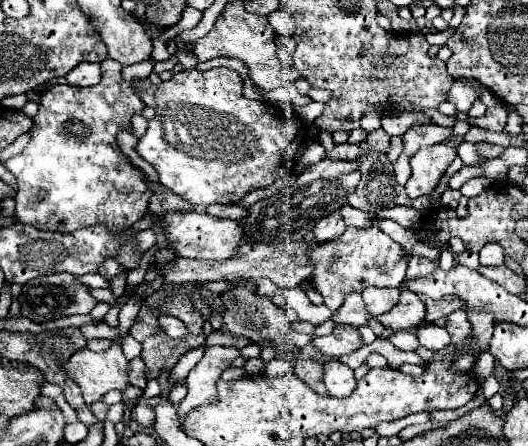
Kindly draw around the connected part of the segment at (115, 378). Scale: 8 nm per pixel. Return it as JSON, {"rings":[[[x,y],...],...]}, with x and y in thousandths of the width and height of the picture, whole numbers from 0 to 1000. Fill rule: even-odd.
{"rings":[[[214,767],[195,789],[172,789],[169,780],[142,789],[123,830],[153,865],[165,910],[191,897],[206,874],[237,874],[244,865],[244,807],[225,767]]]}

